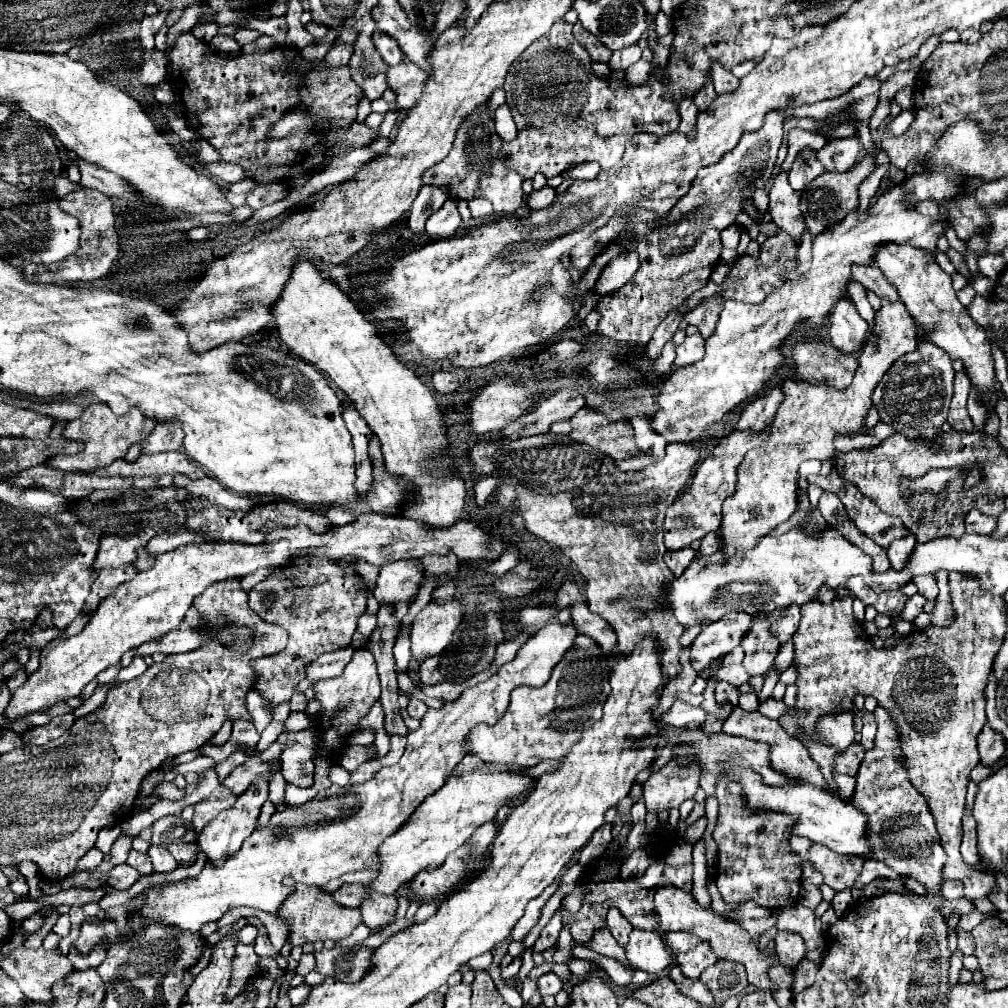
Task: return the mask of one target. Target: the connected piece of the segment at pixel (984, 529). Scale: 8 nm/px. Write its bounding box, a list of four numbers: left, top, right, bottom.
[966,510,996,534]

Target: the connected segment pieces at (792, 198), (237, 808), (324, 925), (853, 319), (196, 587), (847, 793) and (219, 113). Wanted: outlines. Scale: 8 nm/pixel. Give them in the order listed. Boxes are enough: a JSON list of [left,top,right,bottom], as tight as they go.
[[768,172,808,244],[198,780,268,868],[278,888,362,946],[830,300,868,354],[4,539,292,720],[834,774,856,800],[168,31,364,184]]

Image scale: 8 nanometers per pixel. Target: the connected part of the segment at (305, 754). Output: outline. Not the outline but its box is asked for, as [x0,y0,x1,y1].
[282,744,314,788]

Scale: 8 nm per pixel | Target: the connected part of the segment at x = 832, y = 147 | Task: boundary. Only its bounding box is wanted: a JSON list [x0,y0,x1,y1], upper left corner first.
[816,138,858,172]

